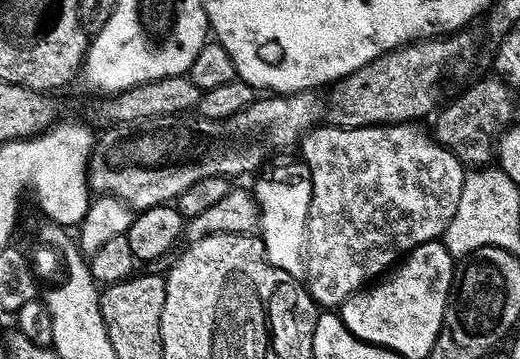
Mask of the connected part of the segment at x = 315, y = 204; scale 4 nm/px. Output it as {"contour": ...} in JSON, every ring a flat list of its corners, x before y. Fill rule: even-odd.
{"contour":[[415,122,410,124,374,124,364,128,316,126,303,137,301,149,303,148,303,160,307,163,308,170,306,169,306,171,309,173,311,181,311,205,309,206,309,218,307,219,305,287,311,293,316,305,331,310,342,304,344,300,347,300,355,292,360,291,368,282,382,277,396,261,406,256,407,253,413,251,417,246,421,246,430,240,440,239,445,229,449,226,453,214,457,214,457,202,461,198,465,165,448,147,442,146,428,129,426,132,425,129,419,127,423,126]]}

